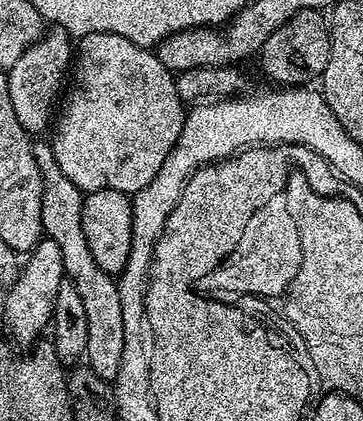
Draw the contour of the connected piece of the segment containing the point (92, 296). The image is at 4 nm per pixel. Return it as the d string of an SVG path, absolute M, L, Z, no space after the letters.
M37 139L33 141L33 154L35 163L39 163L39 175L43 179L43 227L44 236L57 244L59 255L63 255L63 267L65 268L65 277L75 283L75 291L79 291L79 296L83 299L83 307L87 314L87 347L85 348L84 360L99 379L110 383L117 380L119 375L119 363L123 355L123 311L119 304L119 287L114 274L103 271L99 263L95 263L90 249L87 247L87 238L83 235L83 203L85 202L82 191L63 175L59 167L59 162L55 160L55 151L48 140Z

